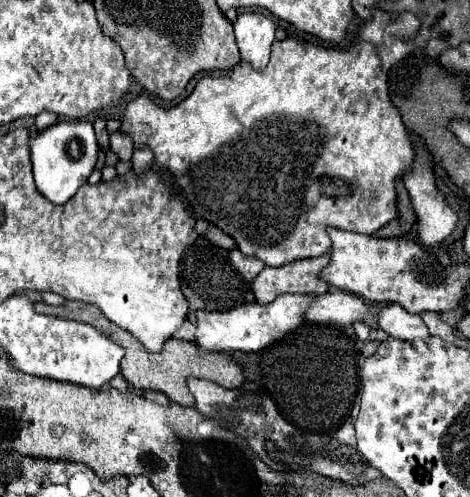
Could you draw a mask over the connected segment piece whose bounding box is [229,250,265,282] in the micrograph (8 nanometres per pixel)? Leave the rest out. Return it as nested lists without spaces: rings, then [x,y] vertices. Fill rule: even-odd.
[[[231,250],[229,256],[231,256],[231,262],[235,264],[235,268],[237,268],[237,270],[243,274],[243,278],[249,280],[249,282],[251,282],[251,280],[261,272],[261,268],[265,266],[265,264],[259,262],[257,258],[245,256],[245,254],[241,254],[239,250]]]

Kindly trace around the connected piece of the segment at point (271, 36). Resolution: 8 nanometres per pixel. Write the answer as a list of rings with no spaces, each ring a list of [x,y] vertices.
[[[241,12],[235,22],[235,36],[241,60],[251,62],[255,68],[265,68],[275,40],[275,24],[259,12]]]

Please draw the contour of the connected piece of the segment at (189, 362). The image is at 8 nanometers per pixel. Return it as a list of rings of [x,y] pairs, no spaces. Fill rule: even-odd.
[[[37,302],[35,310],[41,314],[57,314],[63,318],[71,318],[71,320],[83,320],[89,322],[93,326],[97,326],[105,336],[109,336],[111,340],[115,340],[119,346],[125,348],[125,356],[121,360],[121,372],[125,376],[127,382],[131,382],[135,388],[141,390],[157,390],[167,394],[173,402],[179,402],[181,406],[193,406],[195,398],[187,388],[187,380],[189,378],[203,378],[209,382],[215,382],[223,388],[239,388],[245,382],[243,376],[243,368],[227,354],[203,354],[195,348],[193,342],[185,342],[185,340],[167,340],[167,346],[161,352],[149,352],[147,348],[143,348],[143,344],[139,340],[135,340],[127,330],[119,328],[117,324],[111,324],[97,306],[93,304],[85,304],[85,302],[65,302],[63,306],[49,306],[45,302]]]

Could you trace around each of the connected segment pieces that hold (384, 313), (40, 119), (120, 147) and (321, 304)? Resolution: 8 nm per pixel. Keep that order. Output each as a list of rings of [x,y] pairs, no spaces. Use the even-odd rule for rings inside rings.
[[[397,302],[381,308],[381,312],[377,316],[377,324],[381,330],[385,330],[391,336],[399,336],[401,340],[415,340],[415,338],[427,340],[427,336],[429,336],[429,330],[423,324],[421,316],[407,312]]]
[[[41,112],[41,114],[35,118],[35,126],[37,126],[37,130],[45,130],[45,128],[49,128],[51,124],[55,124],[57,120],[59,120],[59,116],[57,116],[57,114]]]
[[[119,130],[111,132],[109,136],[109,146],[113,152],[119,154],[119,160],[131,160],[131,152],[133,152],[133,140],[129,134],[123,134]]]
[[[329,290],[327,294],[317,294],[305,312],[307,322],[319,322],[319,324],[349,326],[355,324],[357,320],[367,318],[369,308],[365,306],[365,300],[341,290]]]

